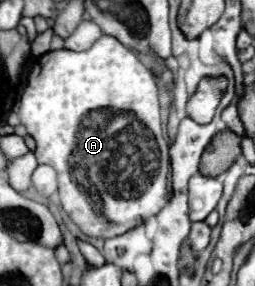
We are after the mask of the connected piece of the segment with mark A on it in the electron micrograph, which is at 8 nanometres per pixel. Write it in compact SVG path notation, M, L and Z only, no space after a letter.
M101 35L93 47L89 47L87 51L71 51L71 49L57 49L57 51L47 51L43 53L35 65L29 71L29 81L27 87L21 95L19 101L19 121L21 125L25 125L27 133L35 139L37 149L37 161L51 165L57 175L59 175L59 199L61 199L61 207L65 209L65 213L71 217L71 221L87 235L87 237L117 237L123 235L135 227L139 227L141 223L145 223L147 219L151 219L153 215L157 215L165 203L167 203L167 173L169 173L169 143L163 131L163 123L161 123L161 115L159 115L159 99L157 99L159 91L157 91L157 83L153 73L137 59L137 55L127 49L121 41L117 41L111 35Z

